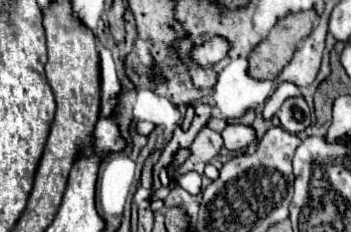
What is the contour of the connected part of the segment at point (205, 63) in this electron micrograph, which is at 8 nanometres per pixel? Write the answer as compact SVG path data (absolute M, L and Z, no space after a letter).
M211 37L203 45L197 45L191 55L193 55L195 63L199 63L201 67L211 67L213 63L221 61L227 51L229 51L229 43L225 39Z

